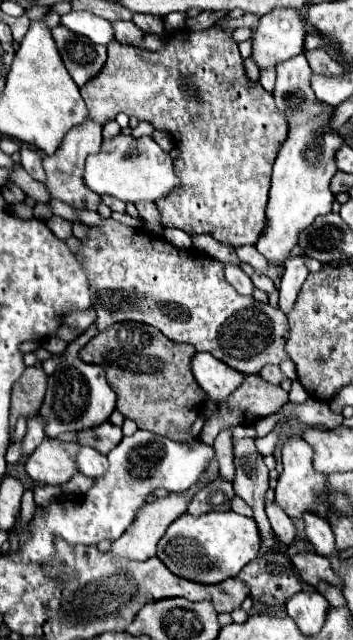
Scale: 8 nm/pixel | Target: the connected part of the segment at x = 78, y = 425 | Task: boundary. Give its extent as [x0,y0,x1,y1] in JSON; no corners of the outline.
[41,325,117,437]

